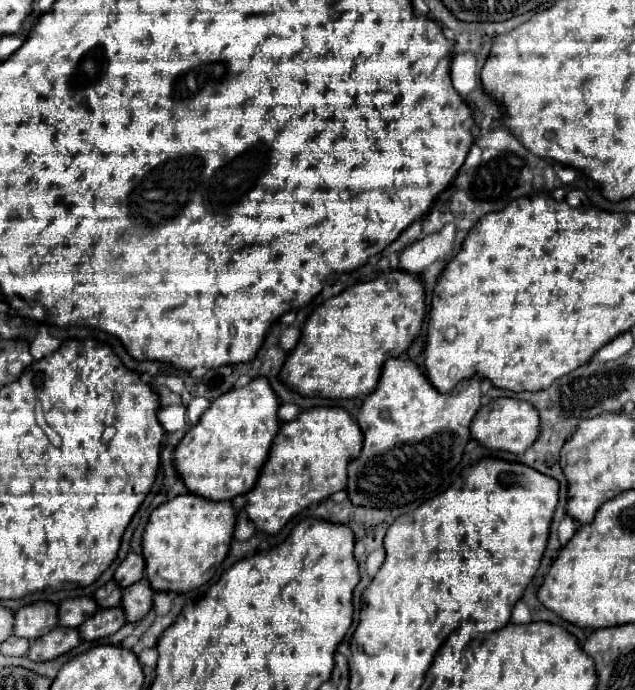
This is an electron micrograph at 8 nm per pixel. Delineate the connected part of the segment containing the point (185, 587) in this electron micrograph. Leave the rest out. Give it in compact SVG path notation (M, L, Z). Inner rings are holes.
M180 494L150 514L142 536L146 578L154 590L190 592L206 584L228 554L236 524L236 510L230 500L208 500L198 494Z

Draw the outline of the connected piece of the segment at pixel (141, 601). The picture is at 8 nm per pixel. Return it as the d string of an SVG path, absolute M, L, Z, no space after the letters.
M146 578L124 588L122 608L128 616L128 622L142 620L152 610L152 598L154 598L154 590L150 588Z

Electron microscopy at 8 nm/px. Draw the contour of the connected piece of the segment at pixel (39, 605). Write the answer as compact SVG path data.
M32 602L16 612L14 636L36 640L58 626L58 606L52 602Z

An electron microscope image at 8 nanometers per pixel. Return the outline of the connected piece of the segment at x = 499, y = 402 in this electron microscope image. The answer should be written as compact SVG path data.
M504 396L482 406L478 410L478 416L472 420L470 430L472 438L480 440L480 444L490 450L508 450L512 454L524 454L524 450L530 448L540 434L540 414L532 404Z

